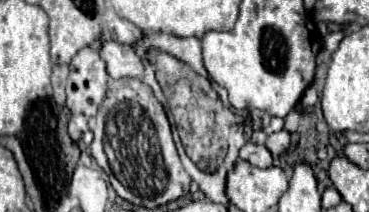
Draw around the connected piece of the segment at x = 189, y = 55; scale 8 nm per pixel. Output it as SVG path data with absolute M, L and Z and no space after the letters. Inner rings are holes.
M154 33L154 45L162 41L162 49L176 59L184 61L190 65L196 73L208 77L204 65L202 65L202 49L200 49L200 39L198 37L176 37L176 35L166 35L166 33Z

